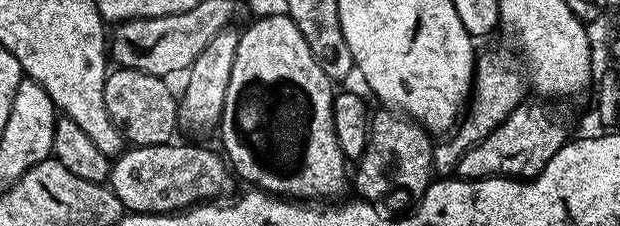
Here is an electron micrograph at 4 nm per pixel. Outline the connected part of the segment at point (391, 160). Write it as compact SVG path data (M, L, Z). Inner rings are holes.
M383 111L387 113L375 113L371 118L371 134L369 135L369 143L365 147L365 151L359 156L357 168L353 173L353 189L355 189L360 198L364 201L379 203L382 197L387 197L390 193L395 193L398 189L404 189L409 196L414 199L422 198L423 192L427 190L427 186L433 180L433 162L431 159L431 151L433 148L432 134L428 133L423 126L418 125L416 121L411 120L406 115L400 115L395 111Z

